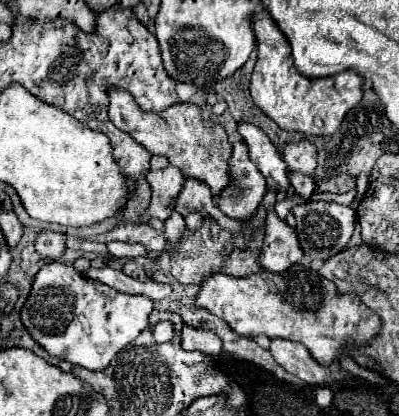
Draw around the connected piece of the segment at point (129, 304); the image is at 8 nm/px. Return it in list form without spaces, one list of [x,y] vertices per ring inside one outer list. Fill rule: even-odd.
[[[50,262],[34,276],[20,320],[50,356],[66,358],[88,370],[104,370],[126,344],[148,327],[152,304],[152,298],[144,294],[116,292],[102,282],[84,278],[70,264]]]

